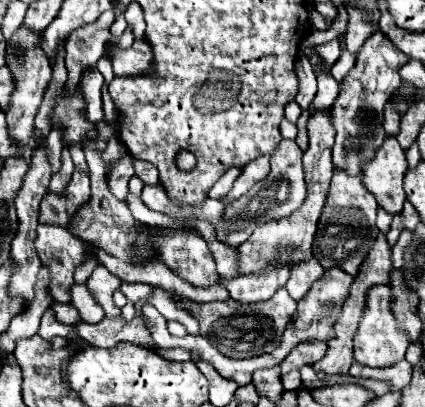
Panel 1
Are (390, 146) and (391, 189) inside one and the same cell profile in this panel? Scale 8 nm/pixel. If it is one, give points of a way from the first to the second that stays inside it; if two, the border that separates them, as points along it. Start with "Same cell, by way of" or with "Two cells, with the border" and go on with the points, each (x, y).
Same cell, by way of (388, 166), (389, 187)

